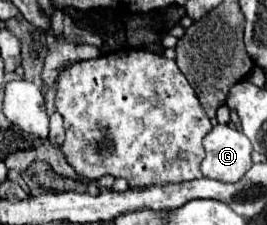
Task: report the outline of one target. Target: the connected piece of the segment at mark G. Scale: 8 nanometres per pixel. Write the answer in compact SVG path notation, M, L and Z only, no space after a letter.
M217 123L203 139L205 159L201 163L201 173L207 179L217 179L221 183L237 183L251 163L251 143L233 125Z

